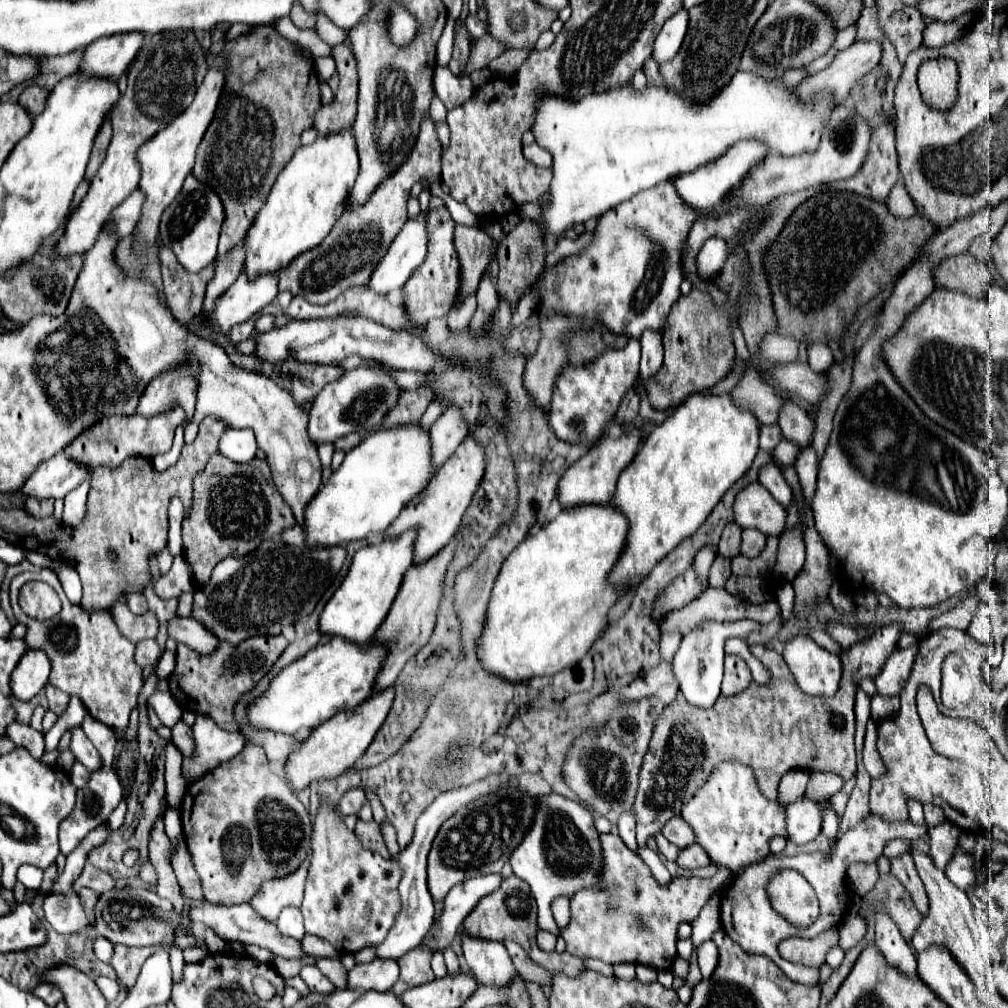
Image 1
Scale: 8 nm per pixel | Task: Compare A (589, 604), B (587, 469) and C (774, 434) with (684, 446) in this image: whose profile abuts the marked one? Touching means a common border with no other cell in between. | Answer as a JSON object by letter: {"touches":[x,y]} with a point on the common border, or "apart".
{"A":{"touches":[622,547]},"B":{"touches":[622,470]},"C":{"touches":[758,436]}}

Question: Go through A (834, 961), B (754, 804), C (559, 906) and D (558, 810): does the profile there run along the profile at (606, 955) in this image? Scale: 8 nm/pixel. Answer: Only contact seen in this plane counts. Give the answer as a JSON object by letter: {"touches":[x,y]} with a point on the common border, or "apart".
{"A":"apart","B":{"touches":[728,869]},"C":{"touches":[569,914]},"D":{"touches":[598,870]}}

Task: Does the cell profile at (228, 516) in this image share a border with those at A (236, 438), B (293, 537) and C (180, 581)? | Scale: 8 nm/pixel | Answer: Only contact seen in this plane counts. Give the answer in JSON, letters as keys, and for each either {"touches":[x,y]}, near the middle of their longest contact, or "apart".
{"A":{"touches":[235,461]},"B":{"touches":[286,527]},"C":{"touches":[192,567]}}

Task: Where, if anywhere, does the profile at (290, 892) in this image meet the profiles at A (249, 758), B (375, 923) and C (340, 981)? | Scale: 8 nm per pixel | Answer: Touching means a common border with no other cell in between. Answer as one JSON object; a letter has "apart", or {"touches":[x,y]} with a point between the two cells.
{"A":{"touches":[277,878]},"B":{"touches":[305,882]},"C":"apart"}

